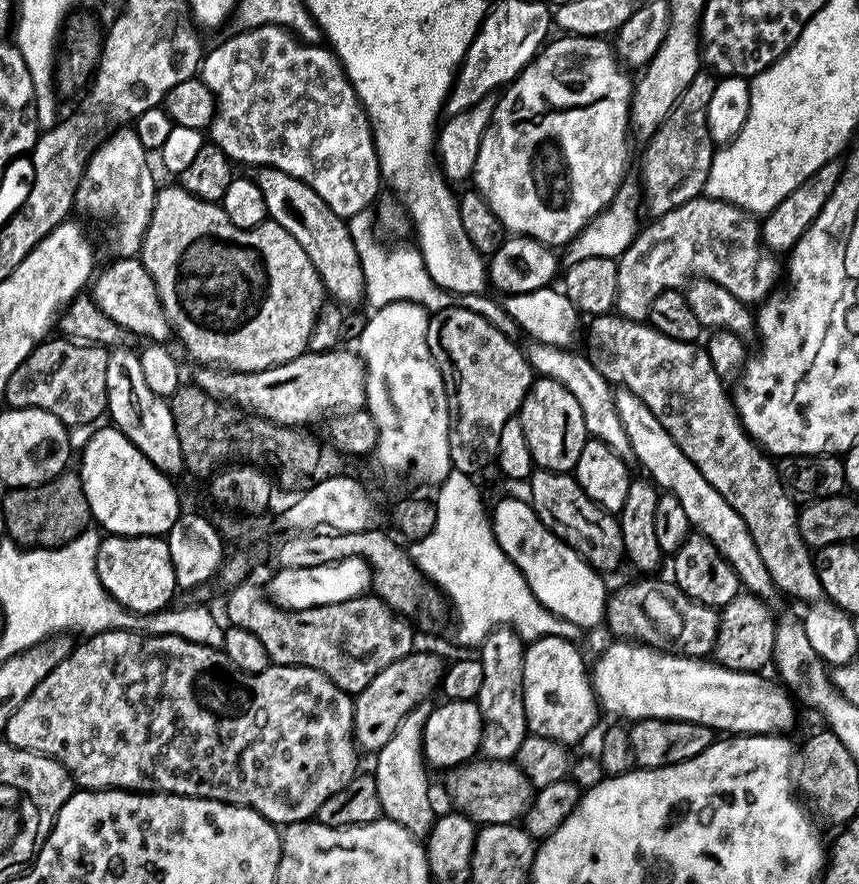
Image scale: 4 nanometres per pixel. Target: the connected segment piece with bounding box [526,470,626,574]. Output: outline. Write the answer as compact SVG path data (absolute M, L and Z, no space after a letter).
M536 470L527 481L526 487L532 509L536 511L540 521L559 540L566 542L566 546L570 546L591 568L595 568L601 574L609 574L608 572L614 571L620 563L625 563L619 519L602 506L595 504L586 494L586 490L582 490L575 475Z

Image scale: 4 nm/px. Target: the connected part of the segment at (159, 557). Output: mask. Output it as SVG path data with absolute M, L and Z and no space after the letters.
M105 535L98 550L97 572L102 586L113 598L134 612L167 609L173 603L172 595L178 592L167 539L159 536Z

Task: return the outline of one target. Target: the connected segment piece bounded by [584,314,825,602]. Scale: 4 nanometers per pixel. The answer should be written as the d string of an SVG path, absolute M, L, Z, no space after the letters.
M619 314L593 316L587 321L584 339L586 338L585 356L594 365L602 377L616 388L625 388L632 394L638 394L646 406L654 413L654 418L666 426L666 434L678 442L682 454L702 470L702 478L738 510L742 522L746 522L746 530L750 530L750 538L754 538L754 546L758 546L758 554L762 554L762 563L770 570L770 578L777 589L780 588L788 596L803 602L815 602L825 599L822 586L816 577L816 562L808 543L800 533L800 513L797 501L784 489L780 475L776 473L776 464L755 440L751 440L748 431L742 426L740 416L736 413L736 405L725 381L714 370L714 362L710 362L707 347L696 342L682 342L674 338L666 338L658 330L654 330L647 322L631 320Z

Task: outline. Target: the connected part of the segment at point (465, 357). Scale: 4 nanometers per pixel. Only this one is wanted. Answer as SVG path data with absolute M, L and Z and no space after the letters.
M459 306L438 309L429 315L426 342L430 346L430 354L438 370L444 375L444 389L448 395L448 414L452 417L450 462L457 472L477 474L476 472L482 471L487 464L491 465L495 461L502 426L506 426L506 422L519 413L532 385L534 369L528 363L525 349L519 348L513 337L496 329L482 314Z

